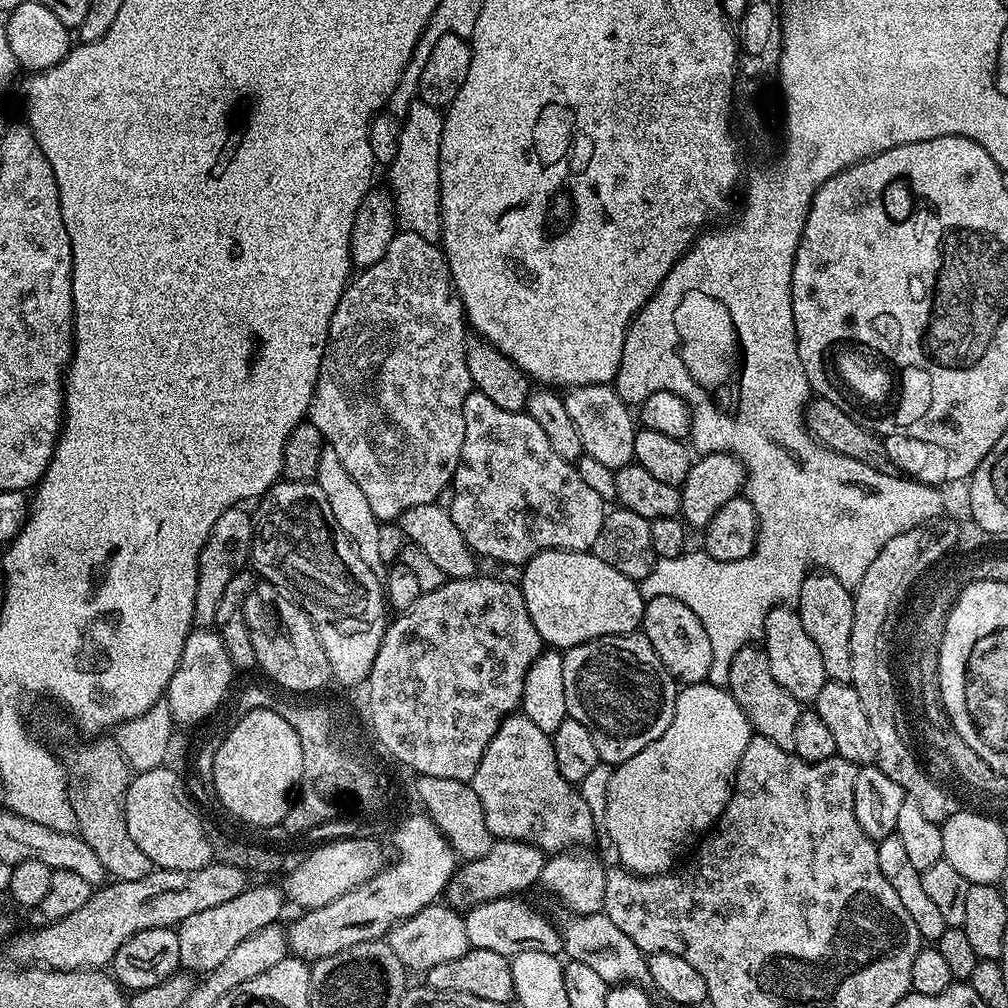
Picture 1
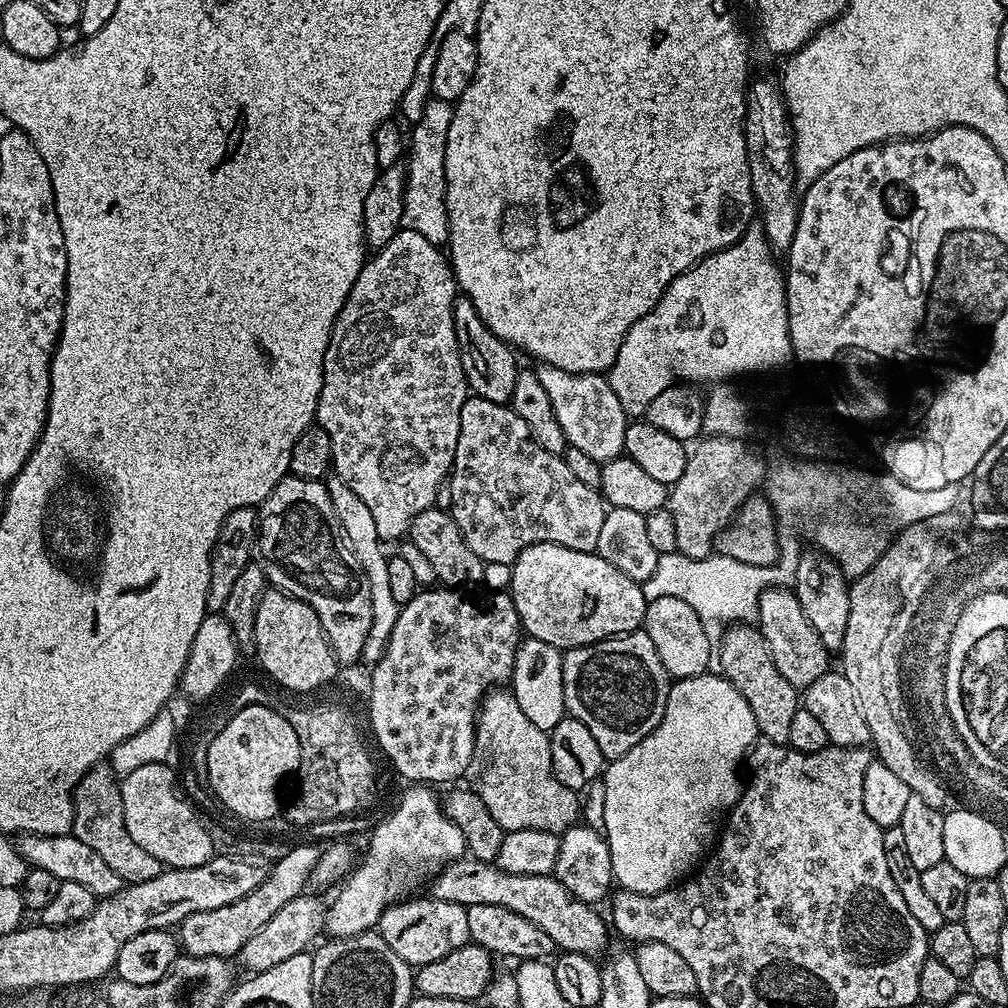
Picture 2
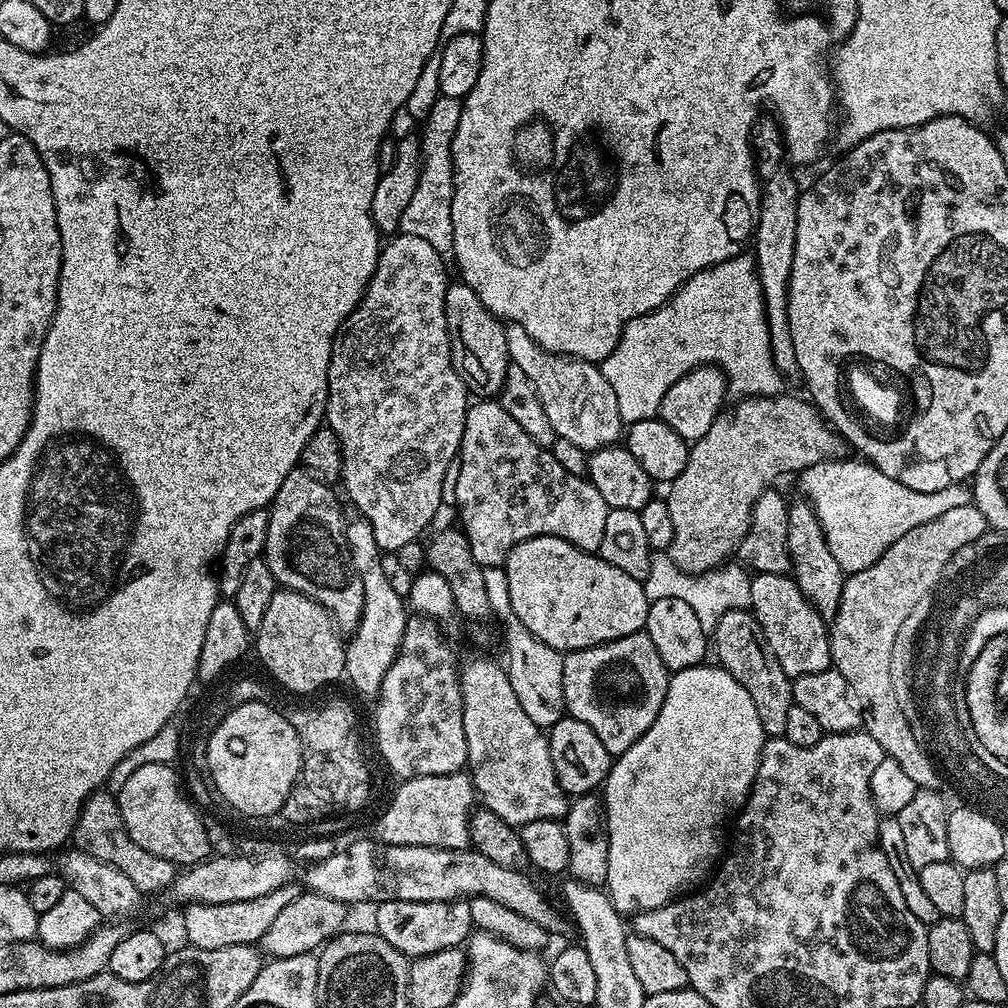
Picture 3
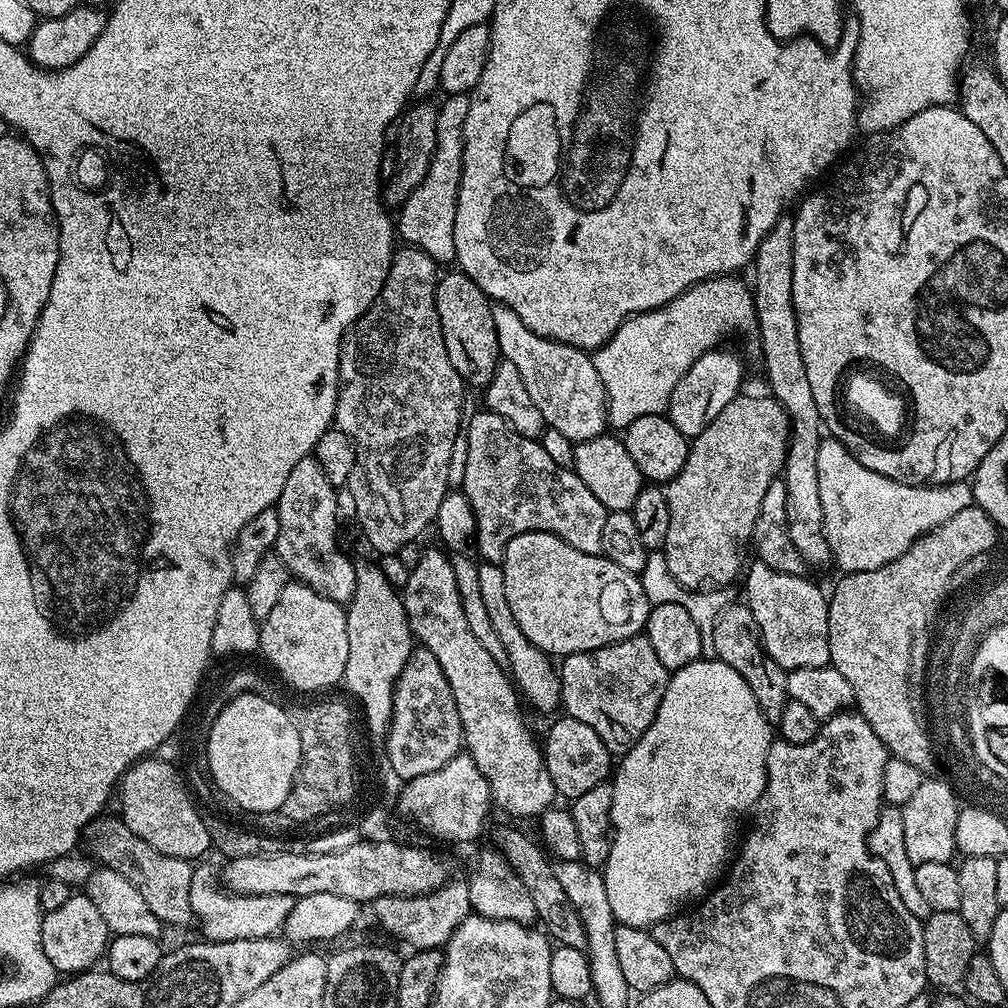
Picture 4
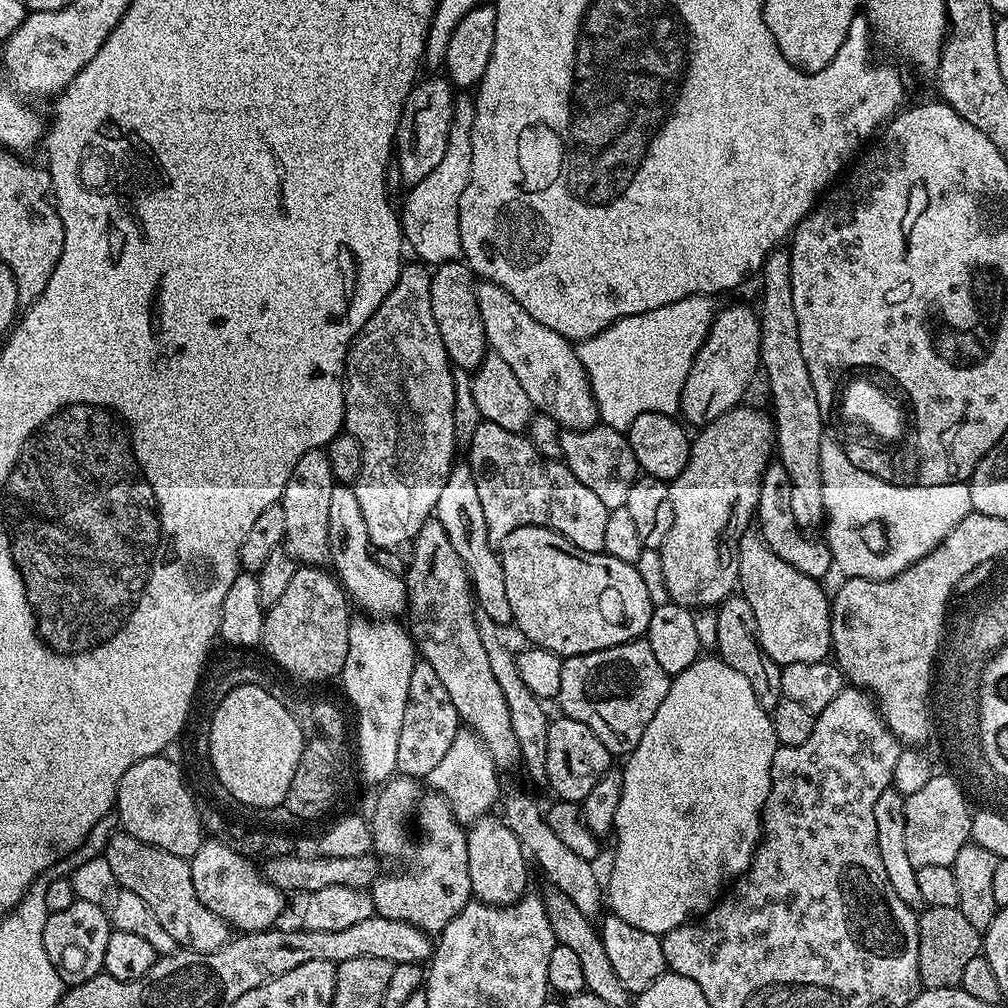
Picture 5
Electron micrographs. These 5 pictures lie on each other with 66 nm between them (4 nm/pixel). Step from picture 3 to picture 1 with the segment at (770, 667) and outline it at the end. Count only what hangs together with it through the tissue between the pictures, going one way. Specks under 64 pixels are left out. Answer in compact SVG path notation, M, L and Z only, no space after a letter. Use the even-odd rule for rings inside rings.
M749 646L734 654L730 662L726 687L738 702L738 706L742 706L746 718L752 723L752 731L755 735L770 738L774 746L787 752L792 751L794 729L798 726L802 705L793 696L786 694L786 690L782 690L778 682L774 682L774 674L770 674L770 662L763 647Z

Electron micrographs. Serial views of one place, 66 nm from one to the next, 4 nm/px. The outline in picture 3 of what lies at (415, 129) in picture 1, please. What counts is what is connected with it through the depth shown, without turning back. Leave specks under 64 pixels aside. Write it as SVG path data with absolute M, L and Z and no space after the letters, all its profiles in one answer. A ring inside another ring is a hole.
M439 96L430 110L430 114L422 121L419 129L420 153L424 161L420 167L418 187L410 197L406 206L406 214L402 214L400 232L414 234L414 238L422 238L430 242L434 250L442 254L451 253L454 242L454 222L450 218L450 206L454 198L454 162L452 161L452 143L454 130L458 130L458 118L462 118L461 98Z

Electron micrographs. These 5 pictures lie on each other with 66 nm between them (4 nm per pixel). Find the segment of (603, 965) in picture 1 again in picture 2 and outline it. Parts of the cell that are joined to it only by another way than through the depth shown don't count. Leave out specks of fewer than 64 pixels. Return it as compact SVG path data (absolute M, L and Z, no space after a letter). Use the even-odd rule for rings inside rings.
M465 854L439 869L431 877L430 883L432 883L431 899L445 900L465 906L470 904L502 906L534 922L534 926L550 934L553 945L560 952L573 952L600 958L609 951L610 926L605 917L603 920L596 913L597 909L593 905L576 899L570 890L566 890L566 886L562 886L562 882L556 879L555 875L539 876L538 874L502 872L495 863L487 860L474 860Z

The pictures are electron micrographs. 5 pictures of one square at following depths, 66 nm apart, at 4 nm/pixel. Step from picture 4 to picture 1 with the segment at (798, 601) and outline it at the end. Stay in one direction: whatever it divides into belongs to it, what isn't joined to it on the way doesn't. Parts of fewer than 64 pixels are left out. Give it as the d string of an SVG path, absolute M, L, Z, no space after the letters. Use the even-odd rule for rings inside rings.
M777 606L766 614L762 647L770 662L770 674L774 674L774 682L778 682L778 686L782 686L782 690L800 701L801 705L808 706L816 701L829 678L826 666L822 666L822 654L818 654L818 646L814 646L810 634L806 634L795 607Z

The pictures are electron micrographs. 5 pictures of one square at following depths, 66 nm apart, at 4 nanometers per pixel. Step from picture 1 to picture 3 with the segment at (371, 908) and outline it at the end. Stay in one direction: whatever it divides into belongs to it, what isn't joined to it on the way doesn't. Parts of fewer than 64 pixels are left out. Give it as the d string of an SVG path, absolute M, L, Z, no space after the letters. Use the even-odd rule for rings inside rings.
M467 771L414 776L401 784L404 785L393 794L388 809L380 816L379 839L383 843L421 844L435 848L469 847L472 835L468 829L468 818L474 811L478 797Z

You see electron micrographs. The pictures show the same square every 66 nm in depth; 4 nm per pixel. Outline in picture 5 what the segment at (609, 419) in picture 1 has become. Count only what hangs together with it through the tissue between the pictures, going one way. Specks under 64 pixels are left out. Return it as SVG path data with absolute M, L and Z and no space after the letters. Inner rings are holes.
M477 283L476 301L489 349L500 356L510 370L514 370L533 409L557 420L564 430L596 427L596 399L573 341L550 330L550 326L542 326L542 322L530 318L530 314L518 306L515 298L497 284Z

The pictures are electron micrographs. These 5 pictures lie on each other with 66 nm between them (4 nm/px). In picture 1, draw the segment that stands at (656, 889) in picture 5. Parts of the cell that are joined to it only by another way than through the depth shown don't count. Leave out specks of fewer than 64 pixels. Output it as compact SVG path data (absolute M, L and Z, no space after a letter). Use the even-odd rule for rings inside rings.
M707 682L681 687L676 693L674 718L670 718L670 726L666 726L666 734L662 734L662 738L654 738L654 742L650 742L650 746L646 746L646 750L638 750L638 754L634 754L634 758L630 758L626 762L617 764L612 768L610 786L606 790L606 810L602 817L602 828L603 831L604 828L608 831L608 836L612 839L613 846L616 847L616 856L620 859L617 861L627 868L629 872L635 872L638 876L659 876L661 872L669 871L677 863L677 861L675 862L676 851L687 840L694 839L693 841L695 841L701 834L707 833L715 825L716 821L720 819L721 814L724 813L724 807L728 804L729 798L732 797L732 785L736 767L740 765L742 754L752 740L753 735L752 723L748 721L742 706L738 706L738 702L731 692L728 691L727 687Z

